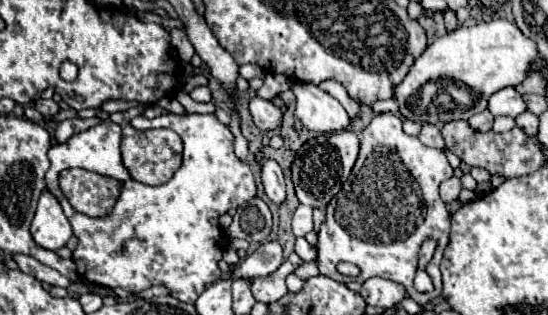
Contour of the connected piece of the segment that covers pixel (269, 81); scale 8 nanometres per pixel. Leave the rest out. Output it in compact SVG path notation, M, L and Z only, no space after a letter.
M268 73L266 77L264 77L264 85L256 91L256 95L258 97L262 97L262 99L272 99L272 97L276 97L278 93L282 93L282 91L286 91L286 89L290 89L290 79L286 79L284 75L276 75L276 73Z

